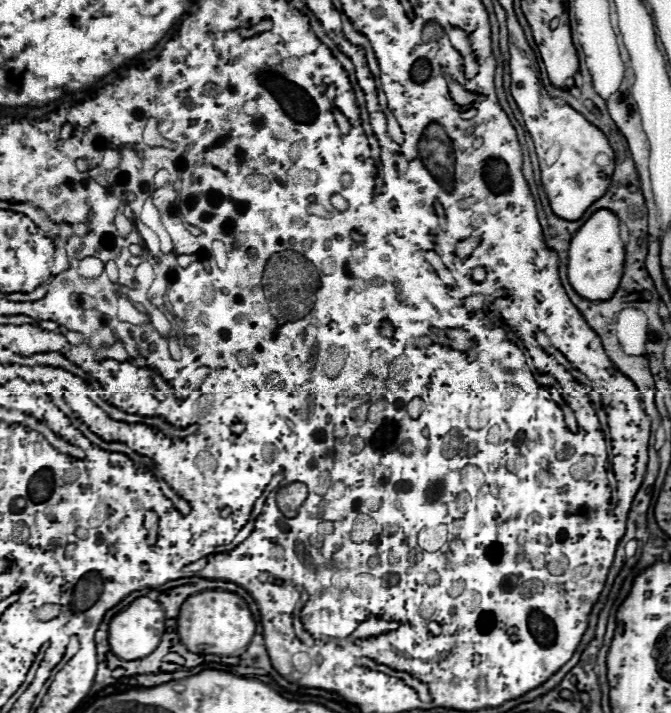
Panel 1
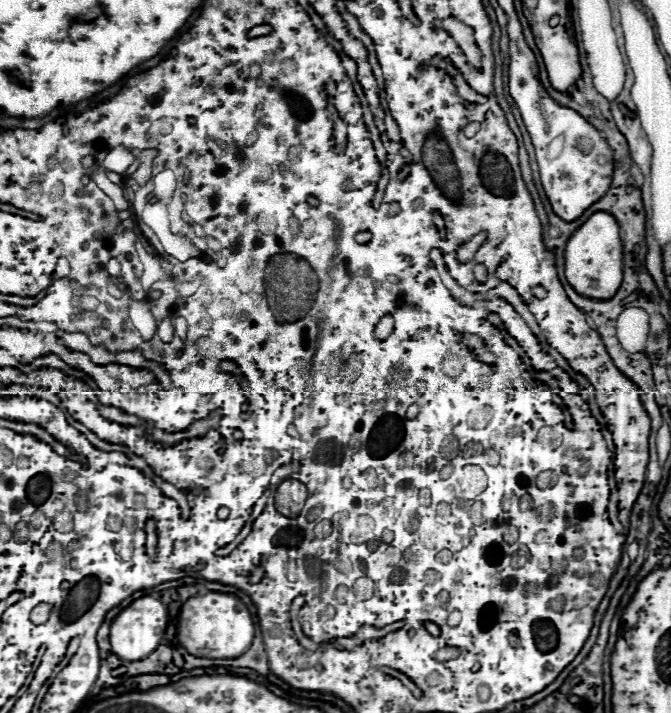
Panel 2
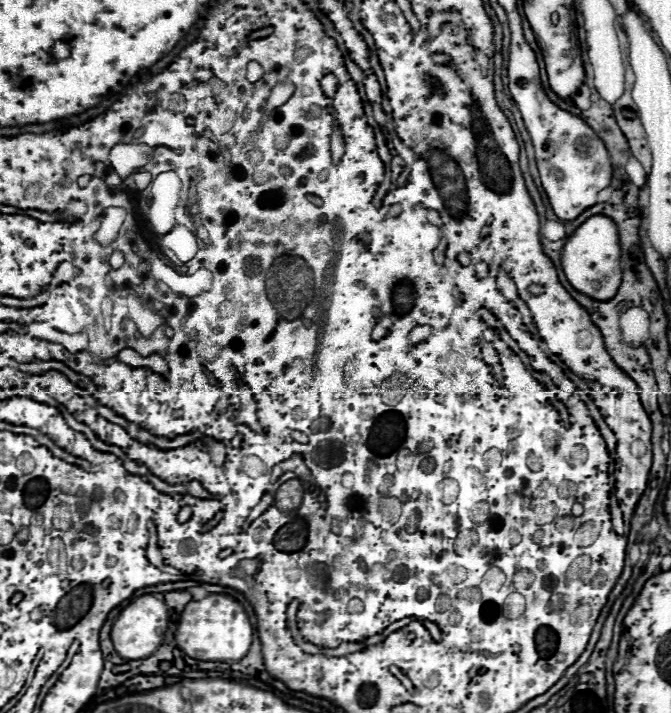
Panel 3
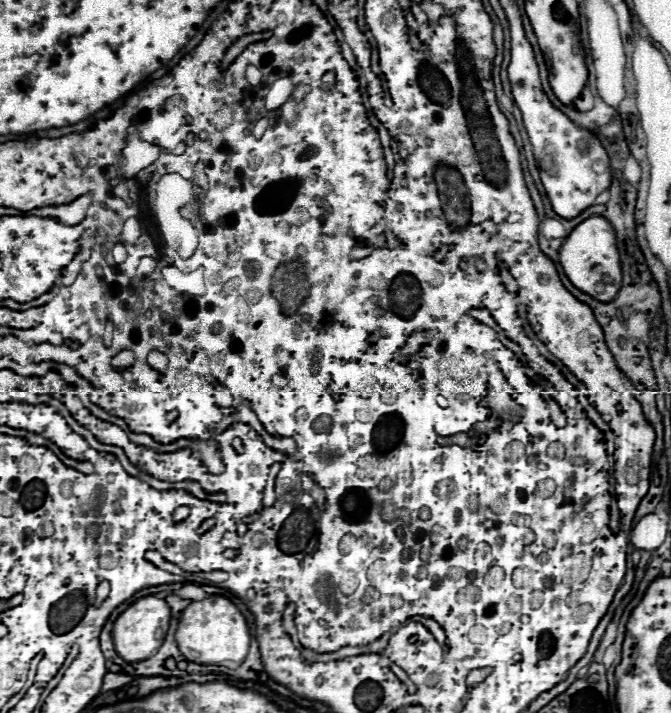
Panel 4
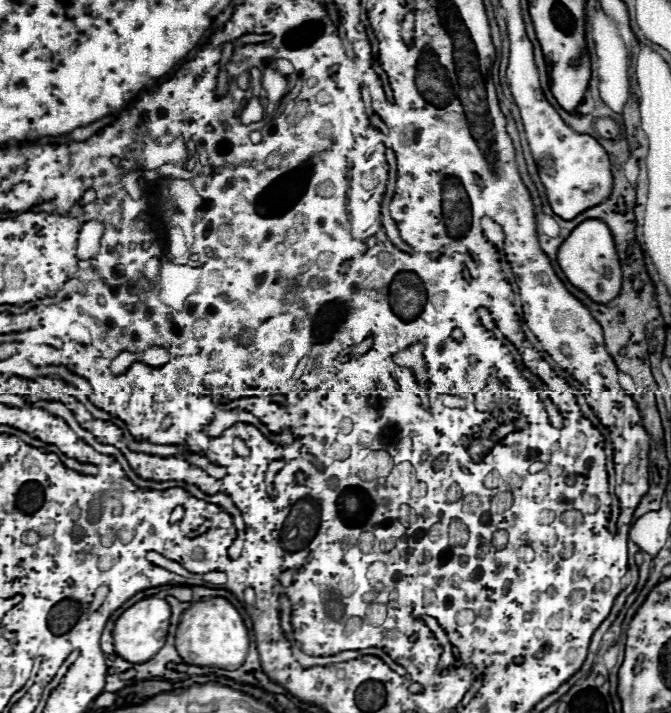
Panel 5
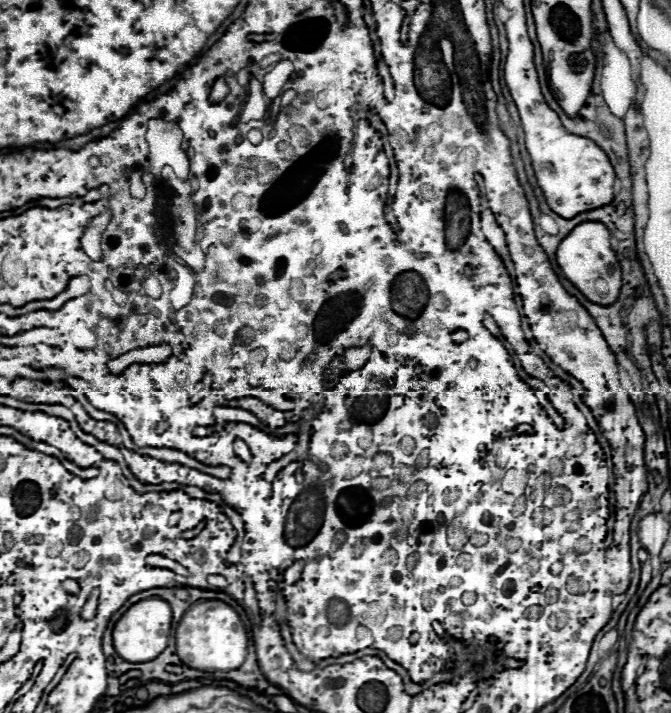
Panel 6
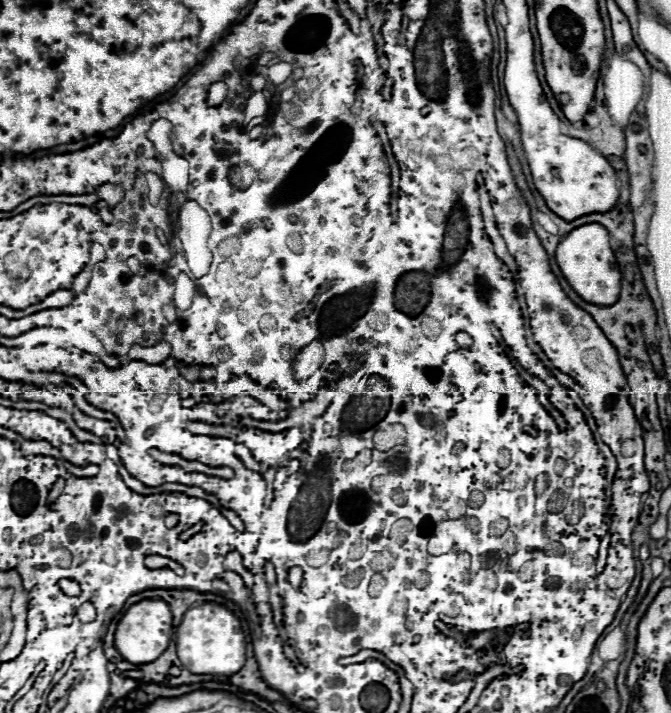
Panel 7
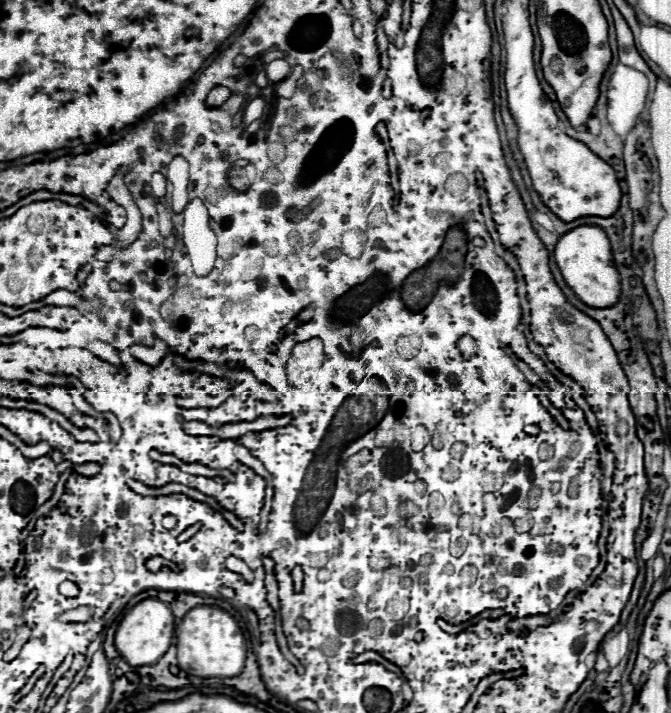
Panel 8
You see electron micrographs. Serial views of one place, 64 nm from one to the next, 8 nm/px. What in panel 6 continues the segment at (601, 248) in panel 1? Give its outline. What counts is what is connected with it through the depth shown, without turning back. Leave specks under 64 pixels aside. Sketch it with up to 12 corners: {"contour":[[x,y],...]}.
{"contour":[[600,222],[558,246],[562,274],[594,304],[612,304],[622,272]]}

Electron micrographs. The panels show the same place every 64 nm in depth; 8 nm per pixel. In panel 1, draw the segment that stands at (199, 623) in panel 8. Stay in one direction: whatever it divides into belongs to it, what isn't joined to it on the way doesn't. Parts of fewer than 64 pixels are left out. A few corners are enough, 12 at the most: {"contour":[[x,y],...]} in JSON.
{"contour":[[204,590],[178,614],[194,654],[240,656],[256,622],[232,592]]}

